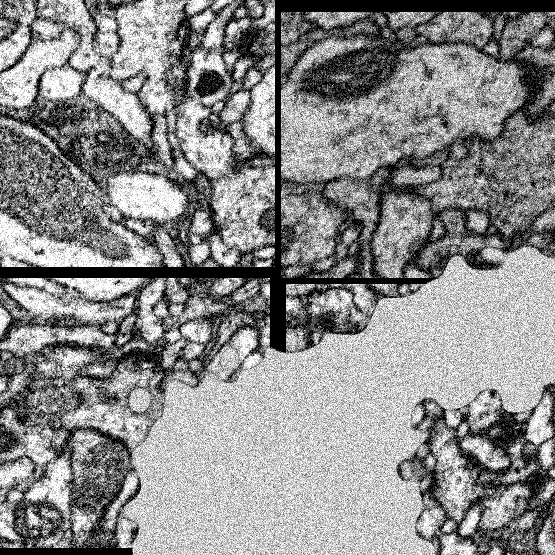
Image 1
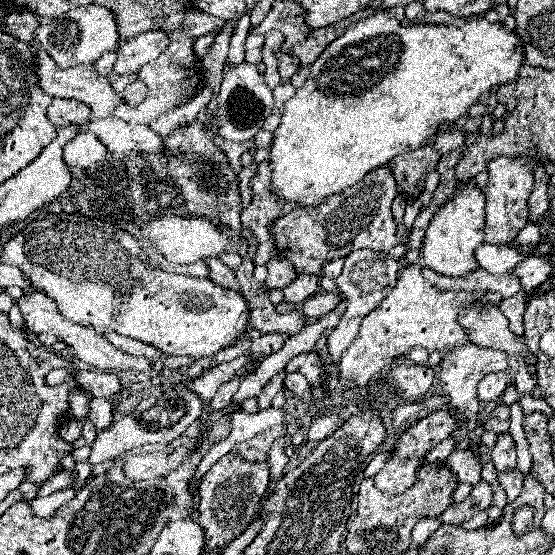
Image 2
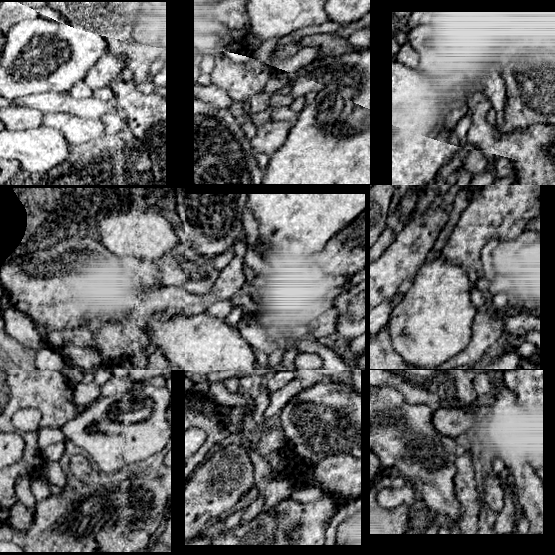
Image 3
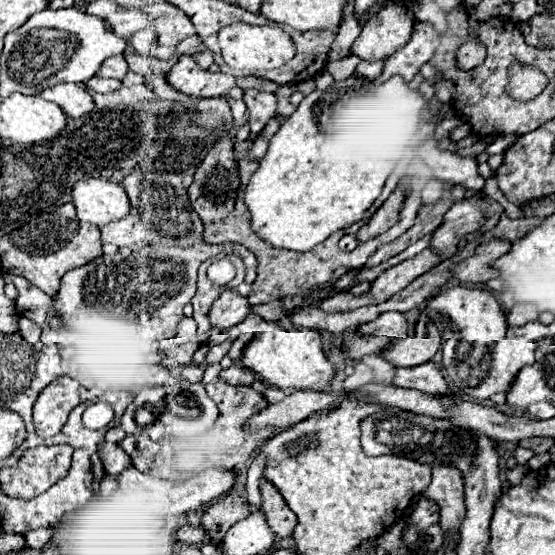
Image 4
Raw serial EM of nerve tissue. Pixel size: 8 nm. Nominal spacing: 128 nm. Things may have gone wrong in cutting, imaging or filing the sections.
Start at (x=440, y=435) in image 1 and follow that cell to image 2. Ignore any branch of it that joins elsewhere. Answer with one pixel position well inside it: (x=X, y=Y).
(x=546, y=469)

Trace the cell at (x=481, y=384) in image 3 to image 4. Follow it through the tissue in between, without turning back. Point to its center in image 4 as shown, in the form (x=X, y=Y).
(x=540, y=411)

